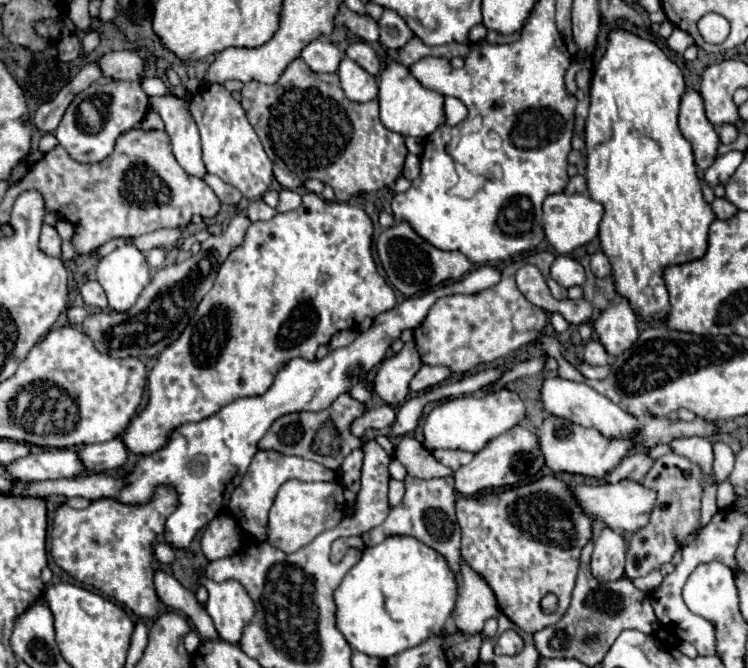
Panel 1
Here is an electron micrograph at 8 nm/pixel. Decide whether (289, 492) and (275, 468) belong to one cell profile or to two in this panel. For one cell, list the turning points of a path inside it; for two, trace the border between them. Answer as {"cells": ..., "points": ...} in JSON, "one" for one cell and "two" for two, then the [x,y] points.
{"cells":"two","points":[[266,541],[266,521],[270,509],[275,501],[277,492],[279,492],[279,488],[287,480],[300,480],[303,482],[339,480]]}

